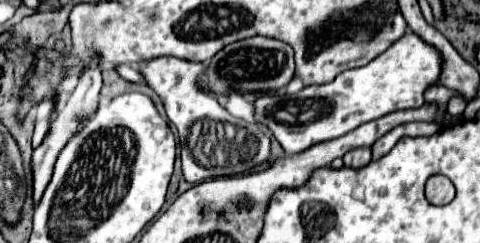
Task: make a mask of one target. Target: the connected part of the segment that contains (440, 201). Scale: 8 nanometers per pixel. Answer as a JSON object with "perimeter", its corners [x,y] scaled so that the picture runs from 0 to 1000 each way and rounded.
{"perimeter":[[[923,720],[898,724],[885,761],[885,802],[900,844],[929,844],[946,819],[950,778],[938,737]]]}

